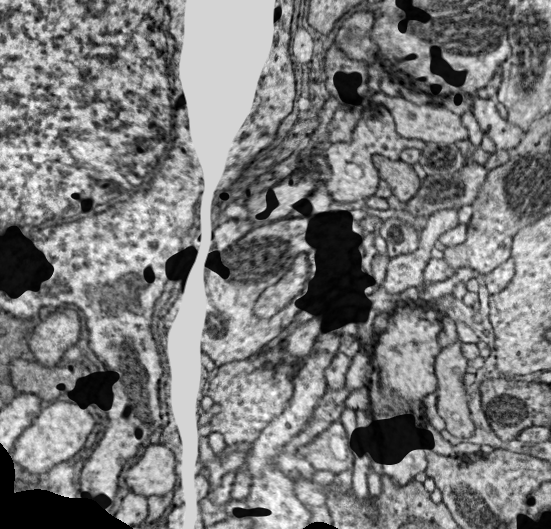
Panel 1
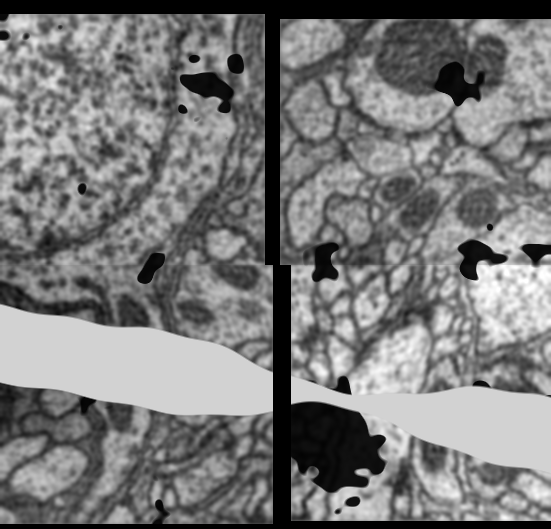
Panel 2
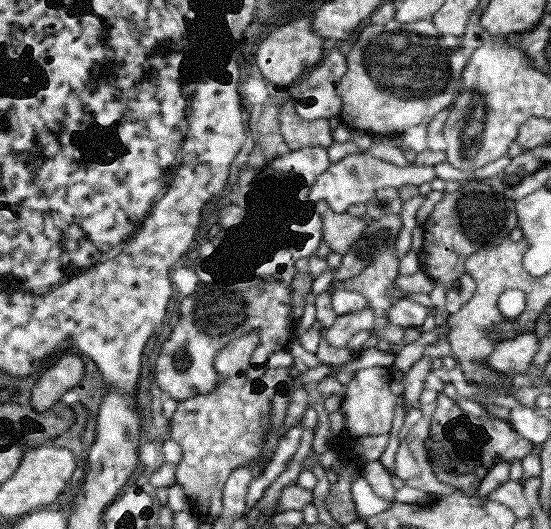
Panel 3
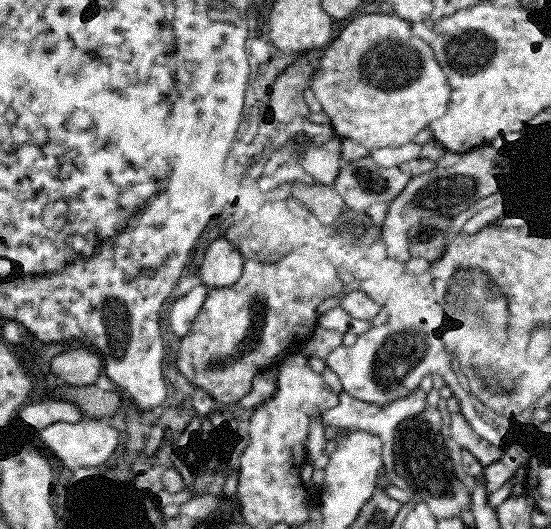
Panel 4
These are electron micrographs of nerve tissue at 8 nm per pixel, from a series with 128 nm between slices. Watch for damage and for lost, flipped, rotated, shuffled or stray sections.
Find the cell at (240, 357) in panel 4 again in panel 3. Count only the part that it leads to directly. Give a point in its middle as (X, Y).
(218, 313)

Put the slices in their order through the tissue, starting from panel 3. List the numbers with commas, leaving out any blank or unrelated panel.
3, 1, 2, 4

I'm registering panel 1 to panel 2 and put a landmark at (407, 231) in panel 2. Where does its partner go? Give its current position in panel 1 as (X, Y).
(450, 202)

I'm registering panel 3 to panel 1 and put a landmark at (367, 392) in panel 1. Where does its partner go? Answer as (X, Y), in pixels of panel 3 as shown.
(321, 443)

